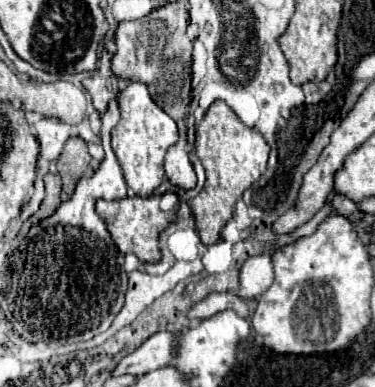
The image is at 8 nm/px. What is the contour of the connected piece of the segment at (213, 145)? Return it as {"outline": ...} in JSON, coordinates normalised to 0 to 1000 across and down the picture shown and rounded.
{"outline":[[[571,261],[544,307],[528,318],[523,395],[549,437],[549,478],[528,509],[501,519],[501,530],[517,550],[533,623],[544,633],[571,633],[587,623],[592,581],[619,566],[629,519],[709,442],[720,380],[704,354],[688,339],[656,328],[597,261]]]}

